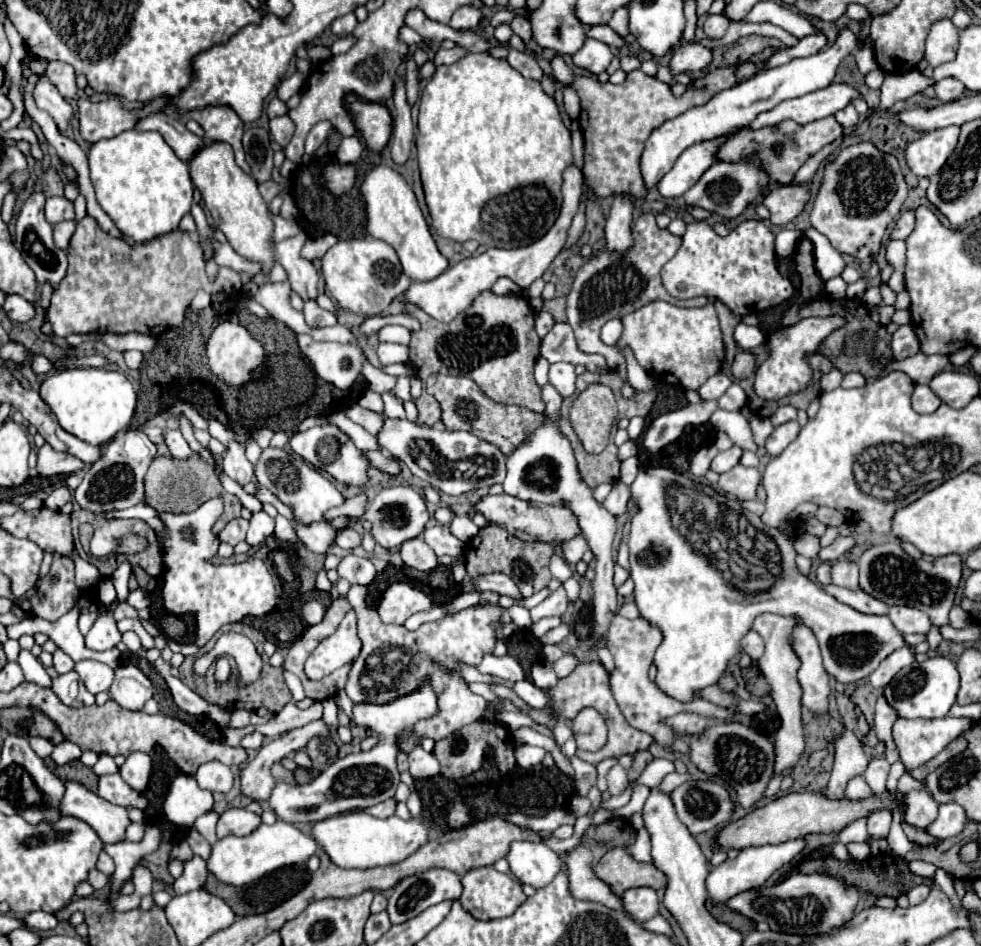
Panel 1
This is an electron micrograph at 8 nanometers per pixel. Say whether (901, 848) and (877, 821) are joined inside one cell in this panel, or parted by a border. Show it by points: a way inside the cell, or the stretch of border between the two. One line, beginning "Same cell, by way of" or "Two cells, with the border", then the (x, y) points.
Two cells, with the border (887, 837), (891, 830), (893, 820), (893, 809)

